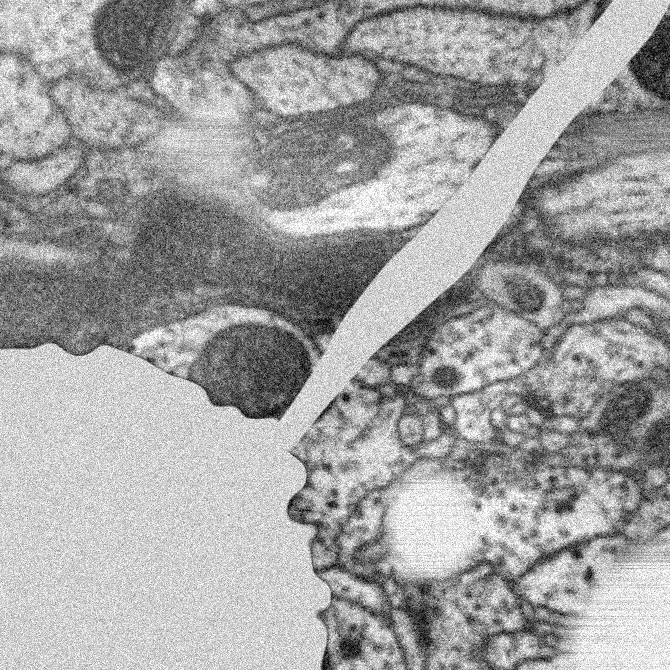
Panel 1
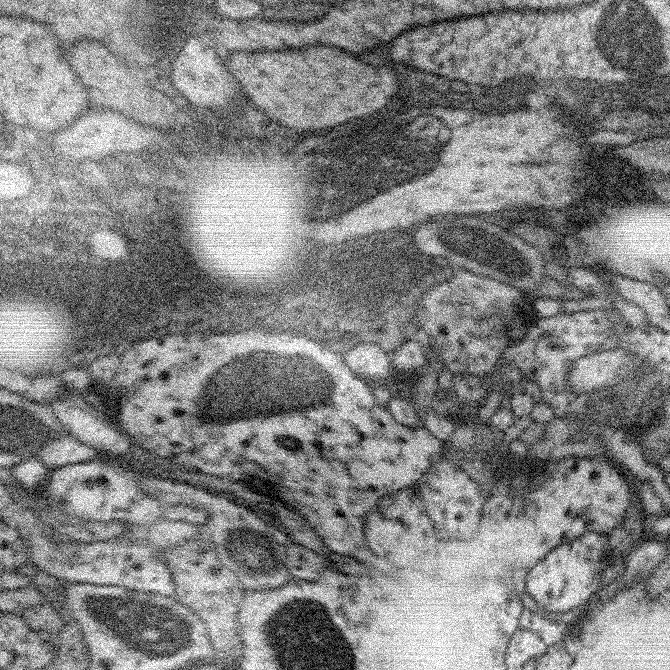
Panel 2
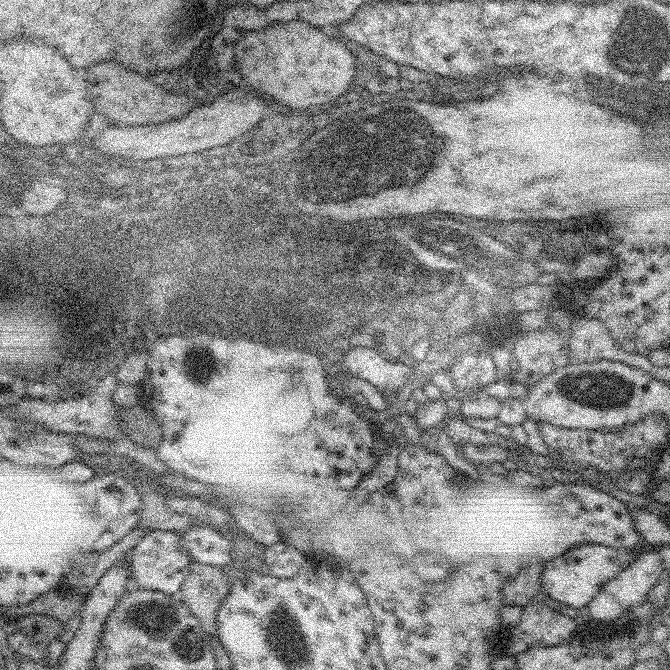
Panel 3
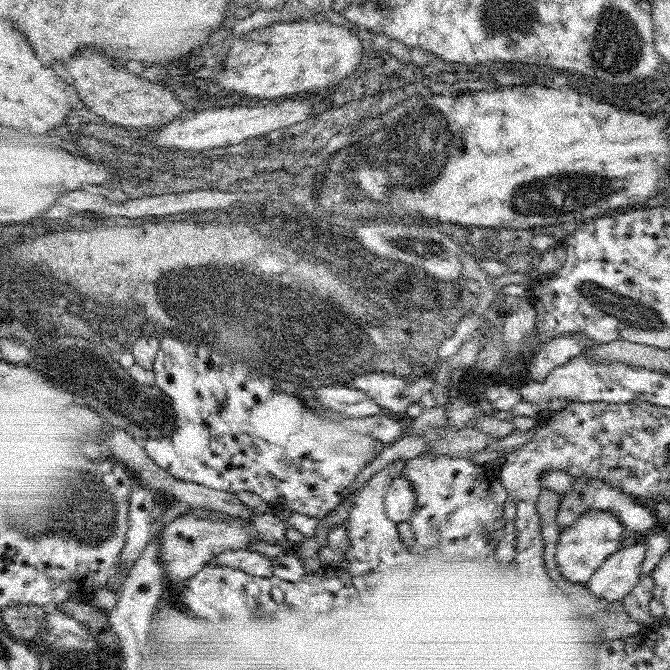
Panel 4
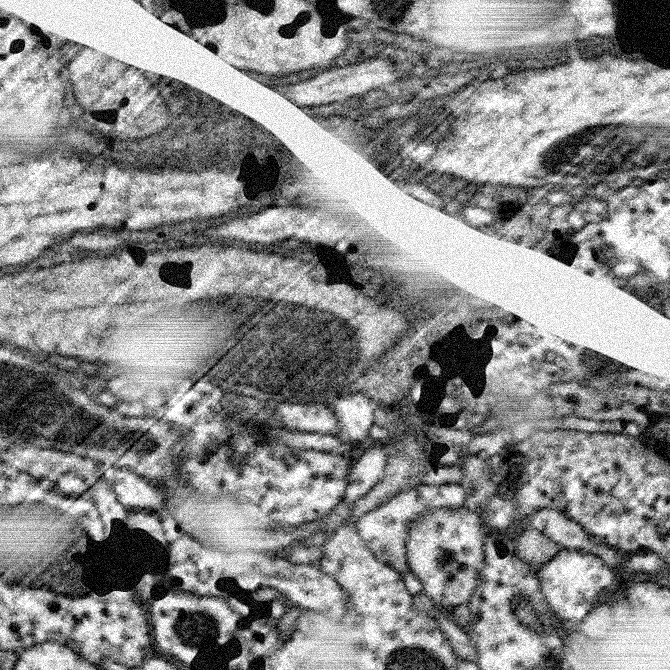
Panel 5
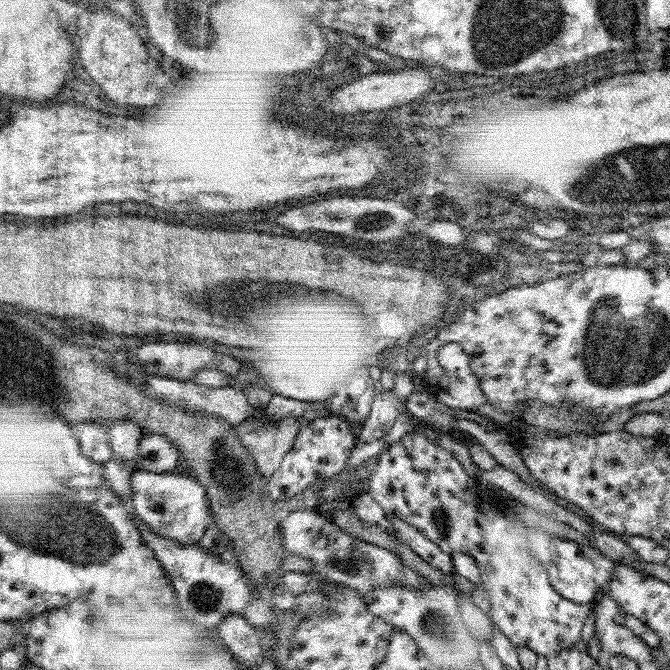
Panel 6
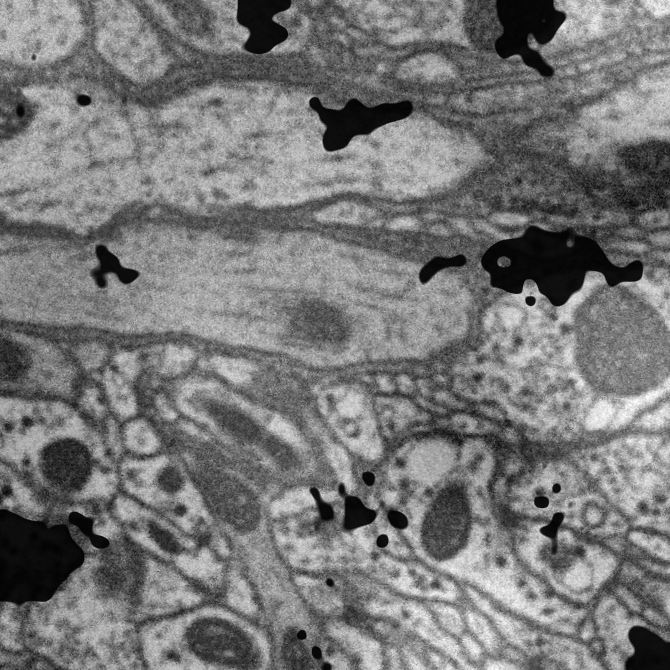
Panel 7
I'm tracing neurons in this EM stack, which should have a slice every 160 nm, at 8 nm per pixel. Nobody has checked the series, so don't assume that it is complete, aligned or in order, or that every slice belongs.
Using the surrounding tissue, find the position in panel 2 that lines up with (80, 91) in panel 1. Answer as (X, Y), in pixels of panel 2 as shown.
(98, 80)

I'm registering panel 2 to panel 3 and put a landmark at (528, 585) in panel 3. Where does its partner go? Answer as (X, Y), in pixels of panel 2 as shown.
(528, 587)

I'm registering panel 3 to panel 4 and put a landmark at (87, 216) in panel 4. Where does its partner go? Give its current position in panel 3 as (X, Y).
(77, 221)

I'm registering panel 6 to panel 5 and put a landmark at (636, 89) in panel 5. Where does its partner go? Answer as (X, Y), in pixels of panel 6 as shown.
(633, 115)

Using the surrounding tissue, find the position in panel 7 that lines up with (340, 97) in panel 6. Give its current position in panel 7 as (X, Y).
(340, 90)

